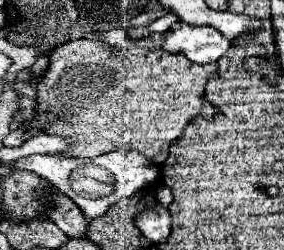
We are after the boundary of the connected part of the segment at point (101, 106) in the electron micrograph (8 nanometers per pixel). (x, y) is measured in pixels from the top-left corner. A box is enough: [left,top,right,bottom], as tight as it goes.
[37,39,215,165]

